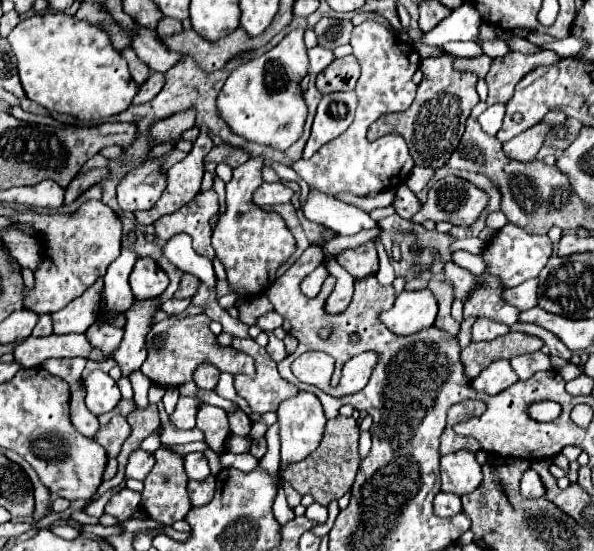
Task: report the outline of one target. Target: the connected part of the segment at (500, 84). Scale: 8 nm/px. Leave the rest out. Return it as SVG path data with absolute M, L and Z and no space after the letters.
M543 50L533 56L525 56L521 52L511 52L503 58L495 58L485 76L485 82L489 88L487 104L489 106L497 104L497 102L505 104L513 96L515 84L523 76L527 76L537 66L553 66L557 60L561 60L561 56L551 50Z

